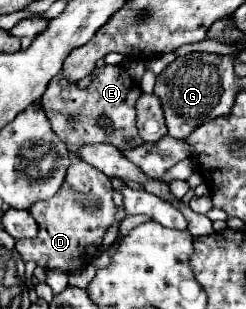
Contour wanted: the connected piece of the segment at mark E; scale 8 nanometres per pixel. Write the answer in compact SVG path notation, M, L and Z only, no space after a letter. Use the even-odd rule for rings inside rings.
M105 66L101 70L101 74L87 88L77 88L75 84L65 82L63 74L57 74L49 82L45 94L41 96L41 106L45 108L45 114L47 114L53 130L57 132L57 136L63 138L69 152L73 152L77 156L77 152L83 146L95 144L95 142L107 142L107 144L117 146L119 150L135 148L135 146L143 144L143 140L139 138L139 134L135 130L135 102L137 102L139 96L141 96L141 90L133 82L133 78L127 74L125 68L121 68L121 66ZM65 112L73 114L77 118L73 128L65 128ZM101 114L111 118L111 122L115 126L115 132L109 134L109 136L105 136L105 132L95 122L97 116L101 116ZM127 138L131 138L131 142L127 142Z

